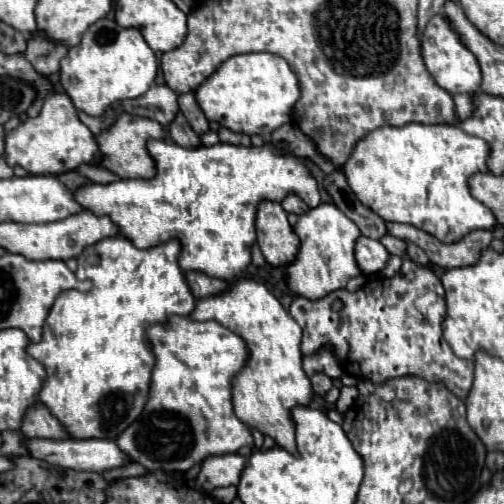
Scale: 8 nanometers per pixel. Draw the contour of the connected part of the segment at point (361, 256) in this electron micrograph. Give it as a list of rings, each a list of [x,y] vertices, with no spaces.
[[[361,236],[361,240],[357,240],[355,258],[357,258],[357,264],[363,270],[363,274],[373,274],[373,272],[381,272],[385,268],[387,260],[389,260],[389,252],[379,240]]]

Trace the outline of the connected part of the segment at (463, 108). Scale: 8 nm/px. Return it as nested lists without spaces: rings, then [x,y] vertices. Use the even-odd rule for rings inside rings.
[[[463,94],[455,96],[455,104],[457,104],[457,114],[459,114],[459,120],[465,120],[471,116],[473,112],[473,96],[467,96],[463,98]],[[465,112],[465,114],[463,114]]]

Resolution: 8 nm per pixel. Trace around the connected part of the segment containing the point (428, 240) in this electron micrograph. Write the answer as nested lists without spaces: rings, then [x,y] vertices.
[[[389,222],[389,234],[397,236],[401,240],[411,240],[413,244],[417,244],[419,248],[425,250],[427,258],[435,266],[439,266],[443,270],[477,264],[483,250],[487,250],[493,240],[491,232],[475,230],[475,232],[469,232],[461,242],[443,244],[435,236],[431,236],[423,230],[417,230],[411,224],[395,224],[395,222],[393,224]]]

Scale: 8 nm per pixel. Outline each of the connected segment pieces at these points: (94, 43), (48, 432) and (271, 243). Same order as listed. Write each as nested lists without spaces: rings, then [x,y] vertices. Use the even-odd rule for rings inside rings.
[[[103,18],[89,26],[81,44],[69,49],[61,60],[59,82],[71,96],[77,110],[89,116],[103,116],[105,110],[119,100],[143,96],[157,78],[157,56],[147,46],[137,28],[119,28],[111,18]]]
[[[37,404],[35,408],[31,408],[25,414],[21,432],[27,438],[49,438],[49,440],[65,440],[65,438],[69,438],[69,434],[61,426],[61,422],[43,404],[41,406]]]
[[[261,202],[257,212],[257,244],[269,266],[281,268],[295,262],[299,238],[287,222],[287,212],[279,202]]]

